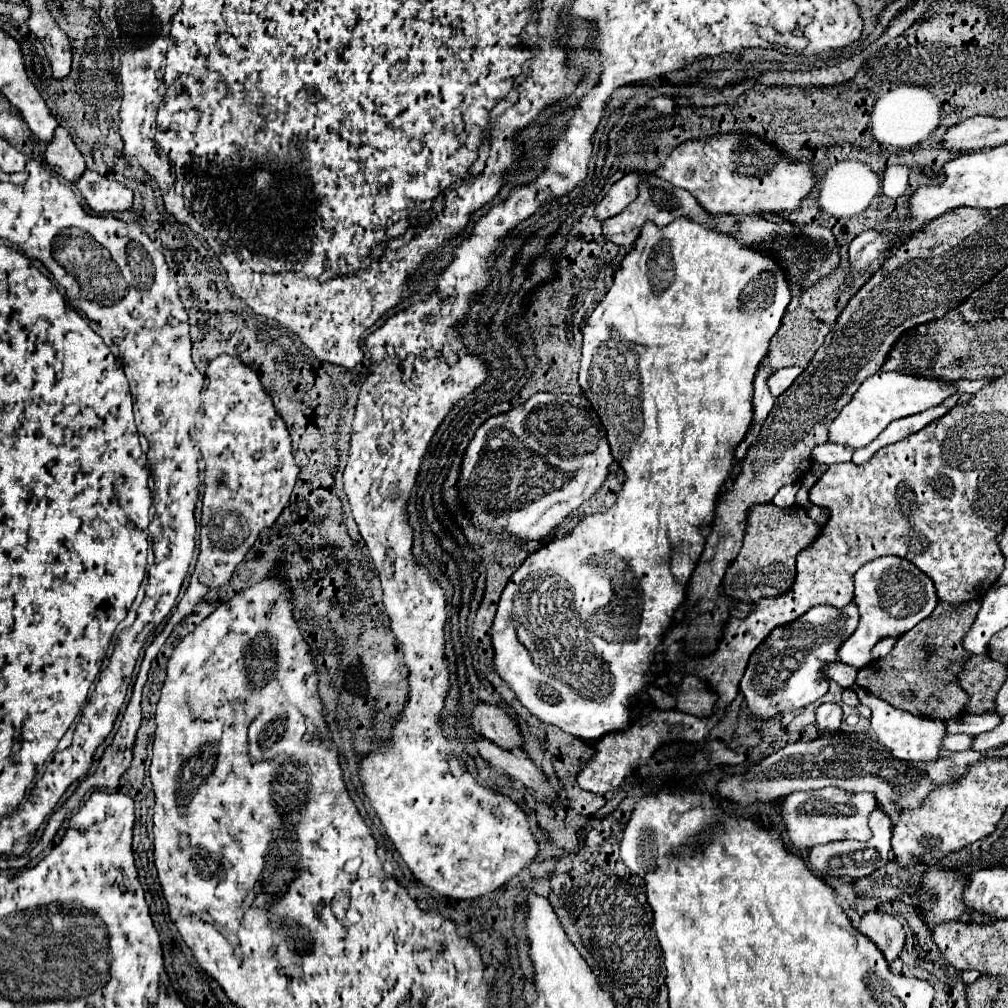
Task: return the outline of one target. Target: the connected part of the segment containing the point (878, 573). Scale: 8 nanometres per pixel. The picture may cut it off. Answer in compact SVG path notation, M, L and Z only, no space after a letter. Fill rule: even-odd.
M896 555L878 557L874 561L864 563L854 575L854 603L860 611L860 623L856 631L840 645L838 661L848 663L856 669L862 669L872 661L870 649L884 637L900 637L926 619L934 607L938 605L934 583L926 573L922 573L908 559L900 559Z

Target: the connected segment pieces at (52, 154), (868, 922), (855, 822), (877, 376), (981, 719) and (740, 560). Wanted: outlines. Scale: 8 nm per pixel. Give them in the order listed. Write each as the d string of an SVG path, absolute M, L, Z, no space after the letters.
M60 125L56 127L52 141L46 145L44 157L46 163L68 181L76 181L86 169L82 153L76 149L70 133Z
M866 913L860 919L858 931L876 943L888 963L900 957L900 951L904 947L904 929L892 915Z
M826 787L818 791L800 791L788 795L782 801L780 819L786 825L794 849L808 849L840 839L868 841L872 837L872 831L868 827L872 809L876 809L876 799L872 793L846 793L838 787Z
M882 371L874 373L860 385L860 389L854 393L852 401L848 405L844 405L840 415L832 421L828 443L840 443L848 449L862 449L868 443L872 443L886 429L886 425L890 421L926 411L934 405L940 405L952 393L954 393L952 385L944 383L944 381L910 377L910 375L894 373L894 371L892 373L882 373Z
M984 713L984 715L960 715L956 719L946 721L946 735L956 735L956 733L964 733L964 735L980 735L984 731L994 729L1000 723L1000 715L998 713Z
M774 503L752 505L746 513L746 535L742 549L726 569L726 575L722 579L722 591L728 597L748 605L754 605L764 597L784 595L794 585L798 553L812 545L818 533L818 527L800 505L792 505L786 509L780 509Z

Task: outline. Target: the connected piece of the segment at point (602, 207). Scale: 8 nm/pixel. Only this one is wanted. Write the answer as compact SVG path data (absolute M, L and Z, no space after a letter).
M630 172L628 175L624 175L620 181L616 181L608 195L596 203L596 209L594 209L594 217L598 221L604 221L604 219L610 219L614 217L616 213L620 213L628 203L634 201L634 197L638 196L638 182L640 179L647 177L645 173Z

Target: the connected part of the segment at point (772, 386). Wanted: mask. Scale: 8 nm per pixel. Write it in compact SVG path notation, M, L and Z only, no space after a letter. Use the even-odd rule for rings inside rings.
M786 367L786 369L778 369L768 377L768 389L774 397L778 397L780 393L784 393L794 379L802 373L802 367Z

